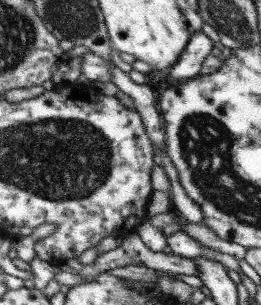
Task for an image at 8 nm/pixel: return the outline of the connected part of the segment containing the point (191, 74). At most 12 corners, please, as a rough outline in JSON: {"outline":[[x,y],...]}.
{"outline":[[195,32],[169,71],[181,83],[200,77],[211,56],[211,38]]}

